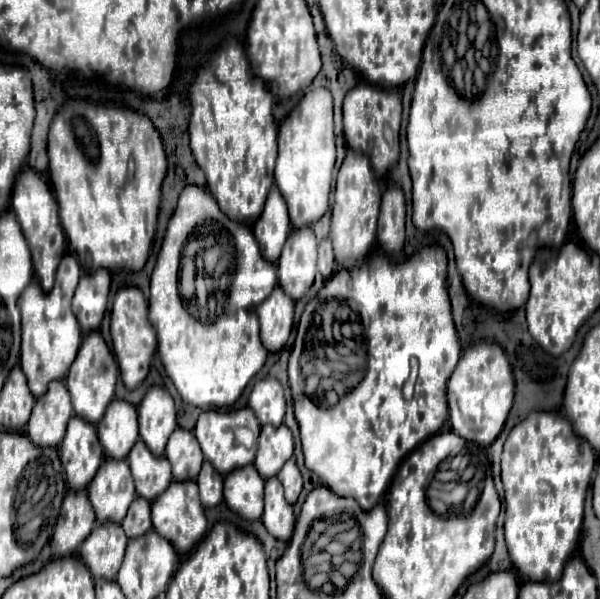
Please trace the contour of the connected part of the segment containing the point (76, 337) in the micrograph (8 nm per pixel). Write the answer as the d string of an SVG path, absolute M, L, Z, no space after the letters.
M70 254L62 258L56 274L54 288L44 294L36 280L28 284L28 288L20 296L20 312L22 312L22 352L20 352L20 368L26 374L30 392L40 398L46 394L46 386L54 382L54 378L66 378L76 354L78 346L82 344L82 330L78 326L78 320L74 318L70 310L70 300L74 294L74 288L78 284L80 266L76 258Z

